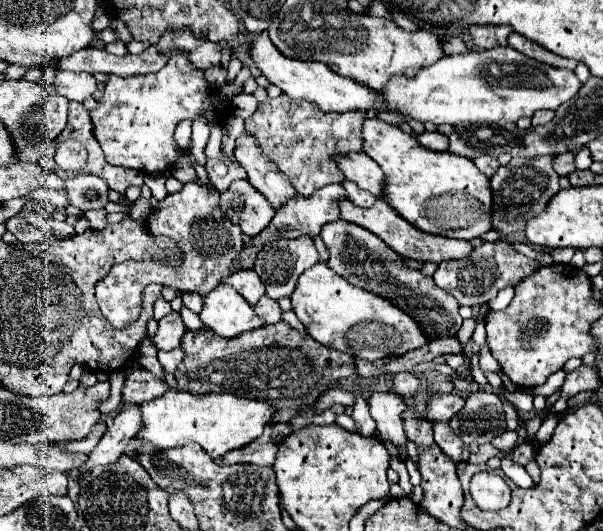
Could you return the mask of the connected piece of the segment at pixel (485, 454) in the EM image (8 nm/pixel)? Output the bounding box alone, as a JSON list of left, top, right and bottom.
[468,444,493,465]

